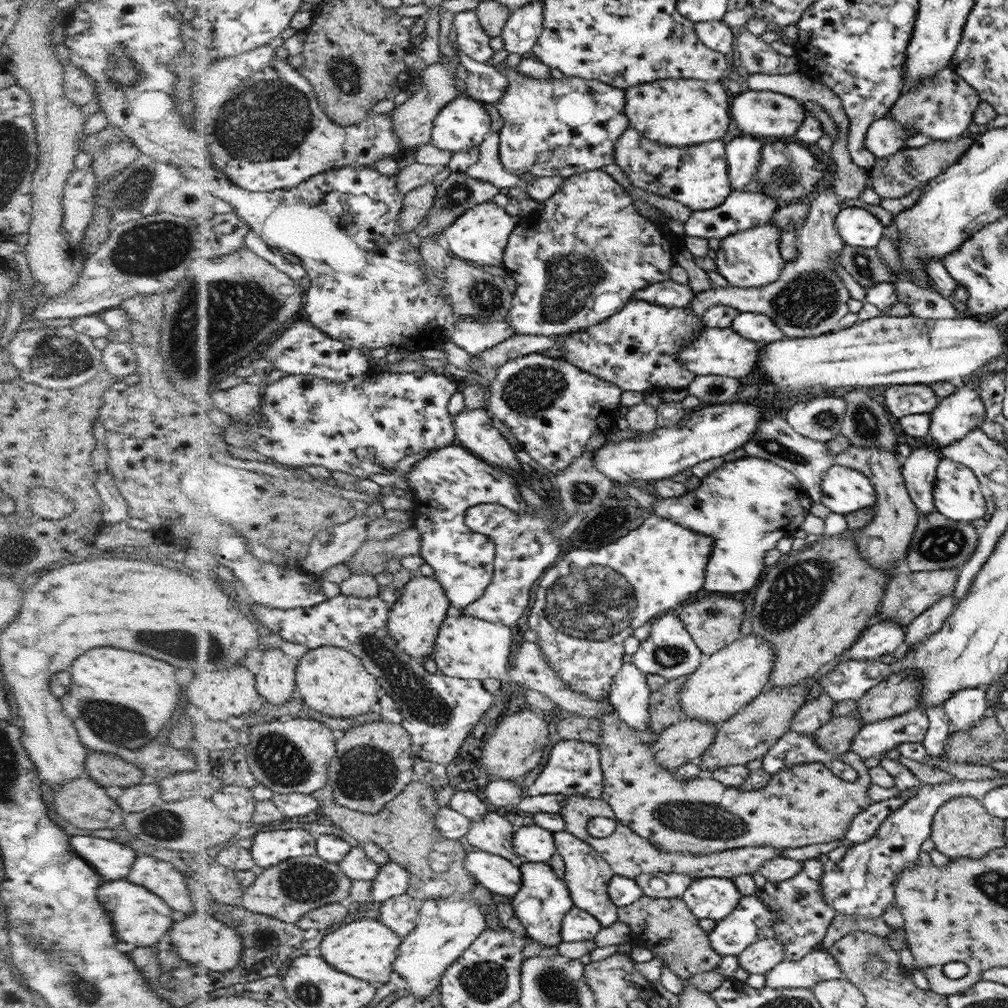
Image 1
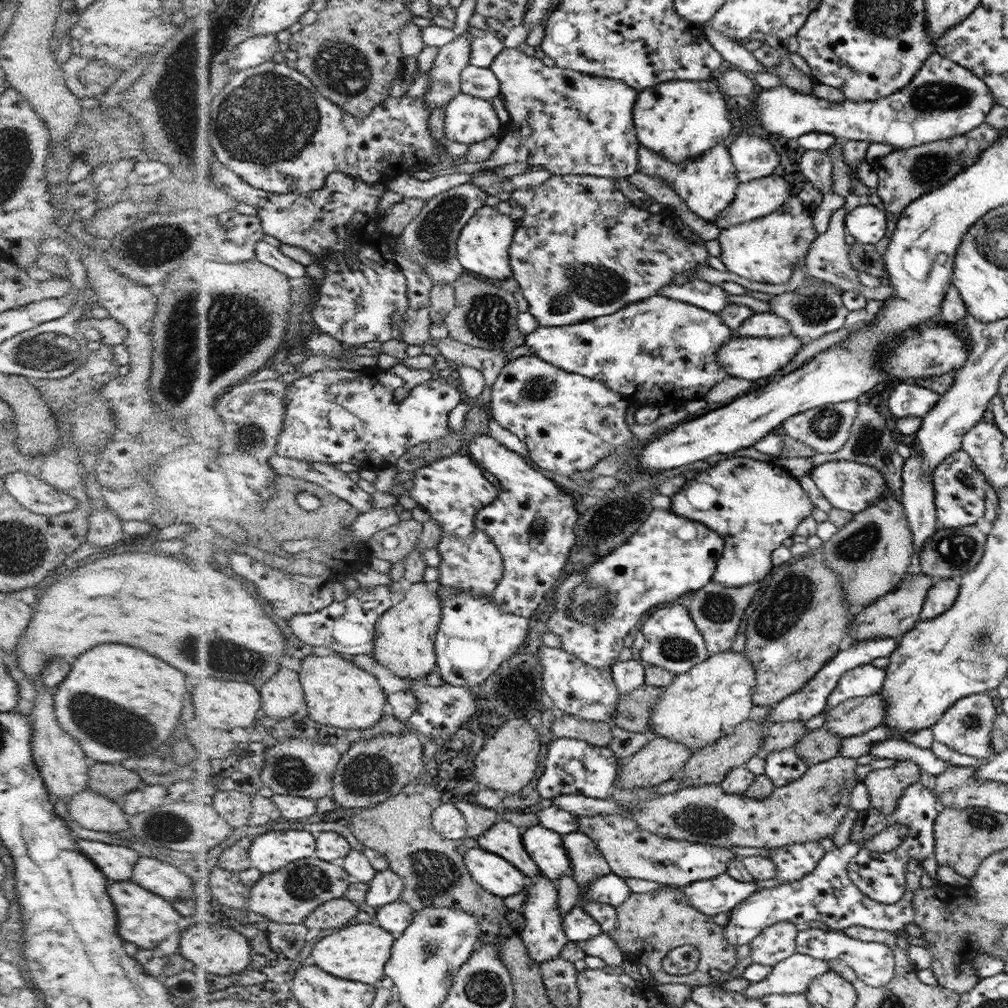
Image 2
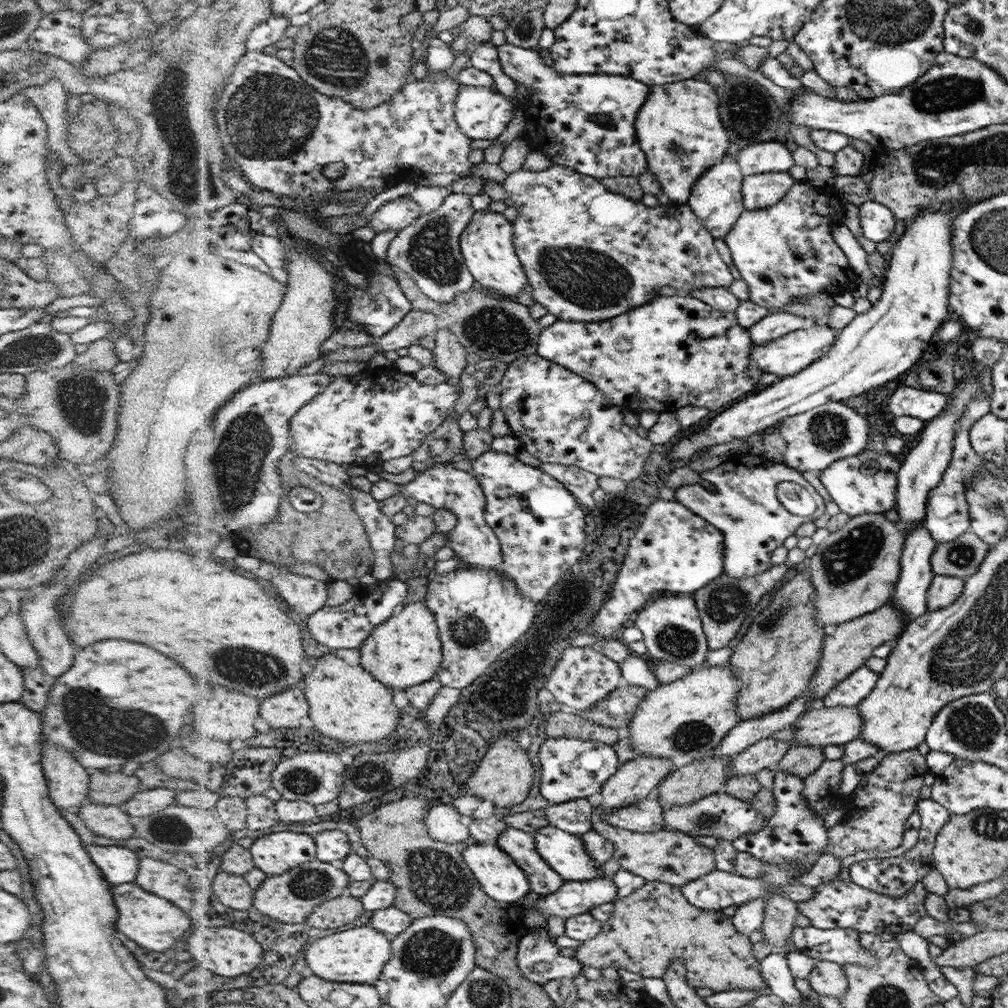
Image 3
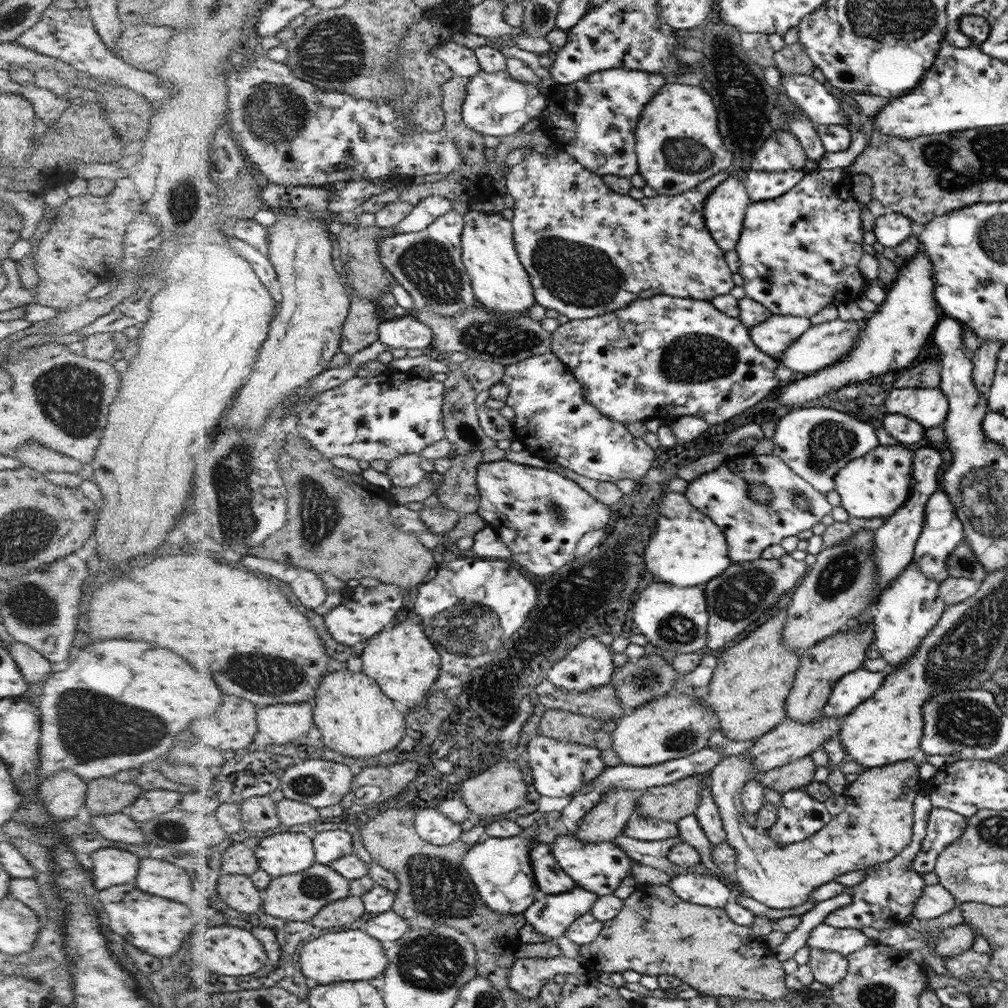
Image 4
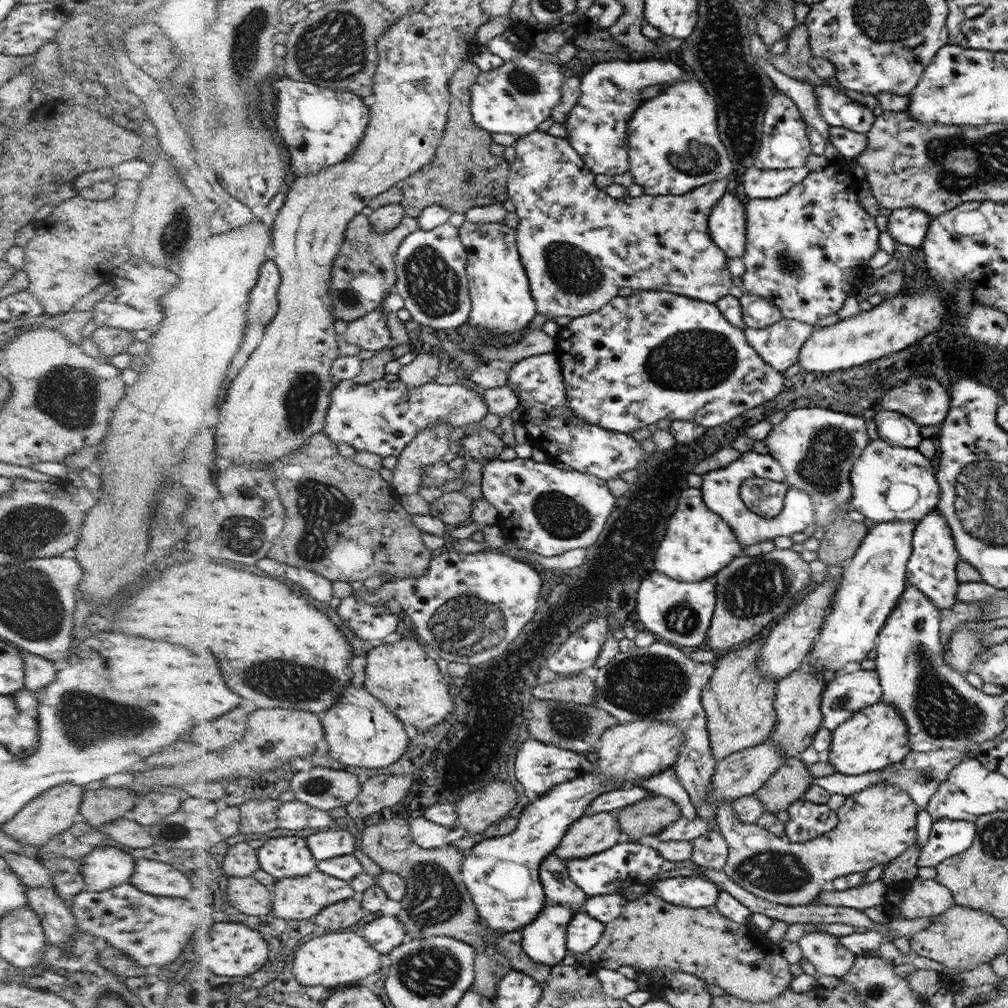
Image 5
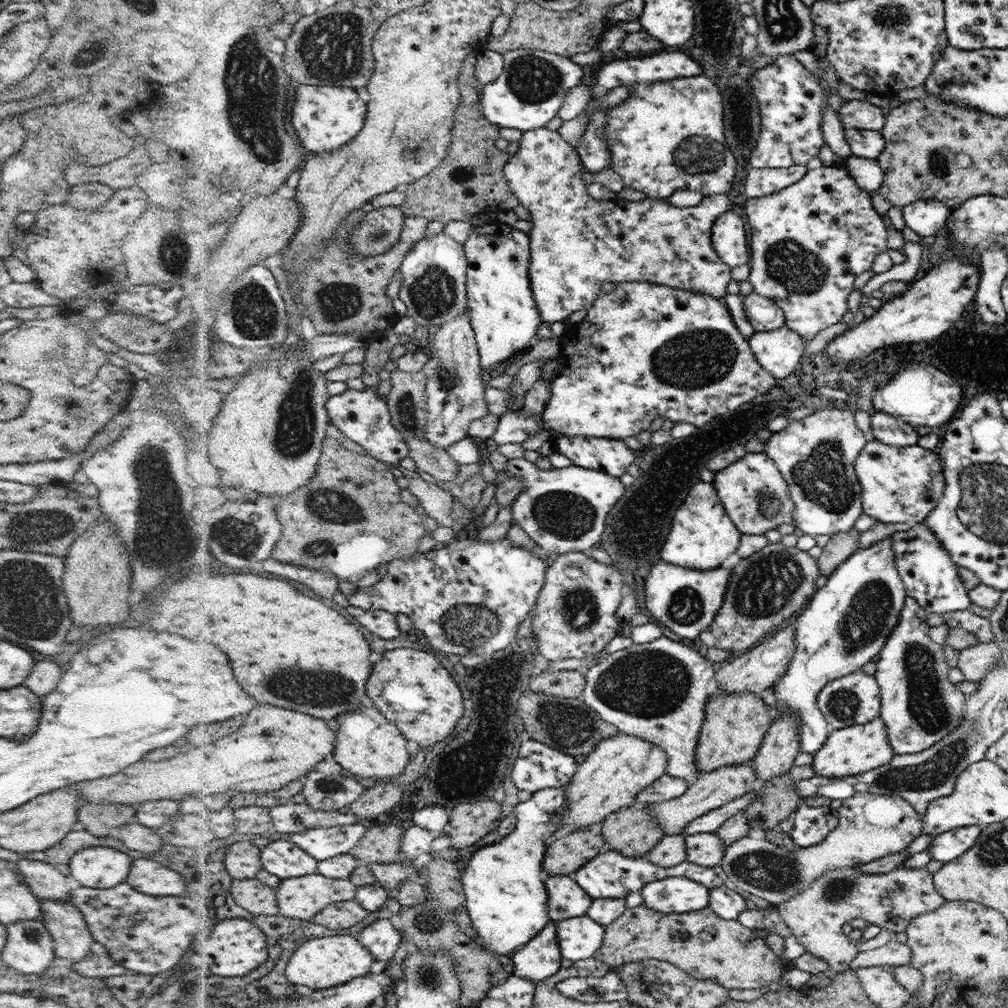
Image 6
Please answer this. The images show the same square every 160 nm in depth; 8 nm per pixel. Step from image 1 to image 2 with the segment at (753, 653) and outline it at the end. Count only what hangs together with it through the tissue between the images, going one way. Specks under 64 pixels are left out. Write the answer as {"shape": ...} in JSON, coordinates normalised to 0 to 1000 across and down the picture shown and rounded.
{"shape":[[[724,643],[708,648],[700,656],[688,660],[683,668],[670,670],[670,674],[660,682],[645,707],[645,729],[665,732],[690,747],[724,730],[732,719],[744,712],[750,683],[750,662],[738,646]]]}

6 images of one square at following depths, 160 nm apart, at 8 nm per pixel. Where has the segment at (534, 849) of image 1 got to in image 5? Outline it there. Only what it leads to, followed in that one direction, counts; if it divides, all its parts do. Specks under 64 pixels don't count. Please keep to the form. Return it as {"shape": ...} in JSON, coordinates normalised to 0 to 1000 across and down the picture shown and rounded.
{"shape":[[[616,833],[607,842],[598,843],[594,847],[587,847],[583,851],[571,851],[571,853],[567,851],[561,857],[568,874],[577,880],[583,890],[615,886],[617,881],[626,877],[641,877],[643,873],[647,873],[658,865],[680,860],[690,863],[690,859],[692,859],[687,853],[680,855],[664,854],[645,839]]]}

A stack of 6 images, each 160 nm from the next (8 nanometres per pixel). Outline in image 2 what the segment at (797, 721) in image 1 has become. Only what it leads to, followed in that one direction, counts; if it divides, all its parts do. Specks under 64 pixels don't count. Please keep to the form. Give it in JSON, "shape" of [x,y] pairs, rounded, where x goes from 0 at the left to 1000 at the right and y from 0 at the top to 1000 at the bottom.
{"shape":[[[772,716],[768,720],[762,720],[758,729],[758,740],[751,749],[759,753],[772,744],[789,741],[800,727],[798,716]]]}

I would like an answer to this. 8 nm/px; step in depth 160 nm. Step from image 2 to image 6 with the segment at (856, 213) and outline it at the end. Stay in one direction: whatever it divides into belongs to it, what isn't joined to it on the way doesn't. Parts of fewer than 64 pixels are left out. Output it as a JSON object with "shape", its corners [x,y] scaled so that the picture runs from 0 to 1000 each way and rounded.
{"shape":[[[920,196],[894,205],[898,224],[914,235],[925,234],[940,222],[944,207],[934,197]]]}

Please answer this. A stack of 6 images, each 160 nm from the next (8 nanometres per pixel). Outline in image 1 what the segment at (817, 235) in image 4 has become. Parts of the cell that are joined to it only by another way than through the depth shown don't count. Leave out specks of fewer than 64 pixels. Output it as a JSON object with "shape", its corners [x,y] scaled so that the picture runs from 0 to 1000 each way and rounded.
{"shape":[[[763,219],[756,224],[749,224],[748,227],[718,236],[710,249],[712,271],[722,279],[722,283],[732,286],[752,286],[771,280],[779,267],[779,259],[773,249],[777,230],[773,224]]]}

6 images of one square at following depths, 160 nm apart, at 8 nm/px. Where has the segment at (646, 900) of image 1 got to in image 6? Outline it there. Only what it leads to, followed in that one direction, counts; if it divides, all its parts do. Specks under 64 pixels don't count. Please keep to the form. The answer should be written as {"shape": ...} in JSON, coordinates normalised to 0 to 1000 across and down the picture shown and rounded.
{"shape":[[[636,897],[630,901],[622,901],[607,917],[600,919],[598,938],[589,945],[588,950],[597,953],[607,961],[639,951],[657,952],[676,959],[688,970],[715,975],[722,982],[726,980],[732,980],[732,982],[748,980],[750,982],[756,978],[763,978],[767,981],[779,965],[780,952],[774,952],[774,948],[770,948],[758,937],[758,933],[754,931],[756,926],[750,925],[750,922],[738,920],[732,912],[717,912],[703,899],[687,906],[657,907]]]}

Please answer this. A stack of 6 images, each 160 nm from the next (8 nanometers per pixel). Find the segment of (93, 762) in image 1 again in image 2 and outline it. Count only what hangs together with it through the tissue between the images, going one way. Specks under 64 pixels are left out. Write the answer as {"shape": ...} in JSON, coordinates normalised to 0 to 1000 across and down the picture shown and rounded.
{"shape":[[[95,756],[88,762],[89,784],[111,793],[132,785],[141,778],[134,764],[126,764],[118,757]]]}

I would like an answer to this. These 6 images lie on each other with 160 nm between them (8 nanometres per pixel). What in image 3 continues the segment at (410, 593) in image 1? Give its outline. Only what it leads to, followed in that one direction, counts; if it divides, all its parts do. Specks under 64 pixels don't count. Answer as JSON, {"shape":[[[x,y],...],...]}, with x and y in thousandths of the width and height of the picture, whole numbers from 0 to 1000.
{"shape":[[[412,597],[400,602],[386,616],[371,624],[358,644],[359,660],[388,684],[403,685],[433,674],[441,657],[438,623],[434,610],[424,597]]]}

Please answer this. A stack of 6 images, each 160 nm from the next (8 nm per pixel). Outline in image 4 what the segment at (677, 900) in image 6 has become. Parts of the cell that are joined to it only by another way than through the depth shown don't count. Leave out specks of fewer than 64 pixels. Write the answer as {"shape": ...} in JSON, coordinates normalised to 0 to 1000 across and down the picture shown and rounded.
{"shape":[[[671,867],[663,878],[676,892],[689,898],[716,901],[727,891],[720,875],[704,867]]]}

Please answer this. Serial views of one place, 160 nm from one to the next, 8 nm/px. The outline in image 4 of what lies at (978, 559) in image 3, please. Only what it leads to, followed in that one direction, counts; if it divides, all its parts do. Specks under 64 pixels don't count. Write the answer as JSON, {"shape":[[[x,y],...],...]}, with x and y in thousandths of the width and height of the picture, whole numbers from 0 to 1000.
{"shape":[[[956,535],[941,548],[938,561],[940,572],[961,573],[973,577],[979,569],[975,560],[965,549],[962,538]]]}

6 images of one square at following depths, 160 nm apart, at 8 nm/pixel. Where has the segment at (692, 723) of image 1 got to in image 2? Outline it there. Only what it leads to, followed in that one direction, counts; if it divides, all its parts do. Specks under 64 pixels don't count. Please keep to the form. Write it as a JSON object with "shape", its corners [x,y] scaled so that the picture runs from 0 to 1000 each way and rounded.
{"shape":[[[647,731],[634,746],[631,746],[617,759],[610,782],[633,784],[649,782],[668,773],[681,758],[688,746],[665,732]]]}

